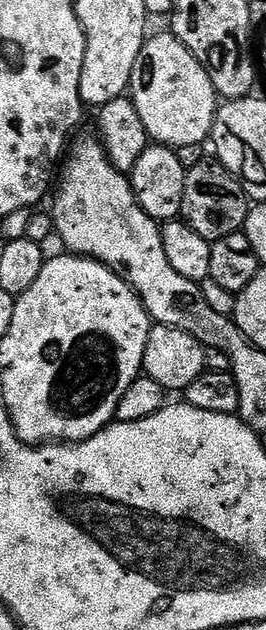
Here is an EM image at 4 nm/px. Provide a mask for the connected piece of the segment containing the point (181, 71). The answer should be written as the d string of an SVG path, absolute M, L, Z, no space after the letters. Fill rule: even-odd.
M166 30L159 36L153 36L145 41L138 65L134 69L133 111L146 127L149 139L155 145L169 146L173 149L193 143L205 145L216 128L216 117L220 107L219 93L202 63L173 31Z

